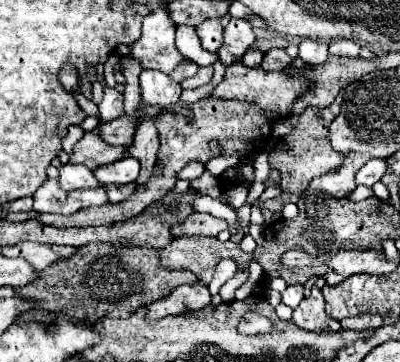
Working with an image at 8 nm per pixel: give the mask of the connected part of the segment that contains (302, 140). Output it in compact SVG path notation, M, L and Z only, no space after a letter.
M339 93L335 103L327 109L307 107L299 115L291 115L291 121L293 121L291 133L279 141L279 145L275 147L273 153L269 153L269 165L273 165L281 173L281 195L264 203L259 203L260 208L281 211L285 204L297 203L302 198L303 191L309 187L311 179L321 177L343 163L343 155L333 151L333 147L329 143L329 125L339 115L341 101L343 101L343 95Z

